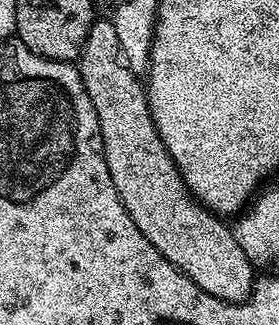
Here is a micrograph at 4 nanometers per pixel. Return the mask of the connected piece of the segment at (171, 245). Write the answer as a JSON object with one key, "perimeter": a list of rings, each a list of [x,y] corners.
{"perimeter":[[[111,18],[93,19],[78,66],[90,105],[94,105],[94,113],[98,113],[110,181],[114,181],[114,189],[126,213],[130,213],[130,221],[134,221],[142,237],[146,237],[170,265],[179,267],[190,277],[200,291],[227,303],[245,302],[254,286],[253,260],[246,257],[242,245],[232,236],[232,227],[223,227],[217,216],[189,196],[176,163],[152,124],[145,84],[129,69],[120,53],[118,33],[114,33]]]}

